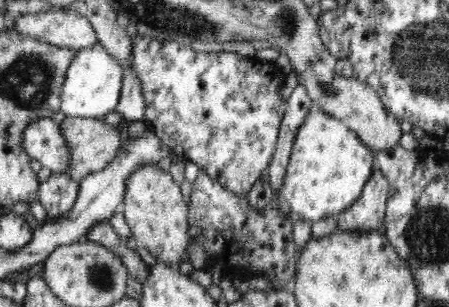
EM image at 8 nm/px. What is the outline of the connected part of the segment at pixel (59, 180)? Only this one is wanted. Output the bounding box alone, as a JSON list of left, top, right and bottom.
[37,174,80,219]

